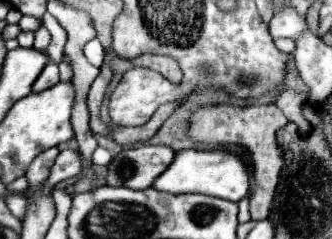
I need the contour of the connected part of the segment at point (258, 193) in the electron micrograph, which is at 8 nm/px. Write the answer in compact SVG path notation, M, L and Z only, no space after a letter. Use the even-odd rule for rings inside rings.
M215 103L215 105L199 105L189 115L187 137L191 141L205 143L211 147L237 145L249 153L251 165L253 165L253 185L249 193L251 219L267 219L271 211L271 203L279 183L279 173L283 169L283 157L275 141L275 131L285 123L287 123L287 117L275 105L243 105L241 107L231 103Z

